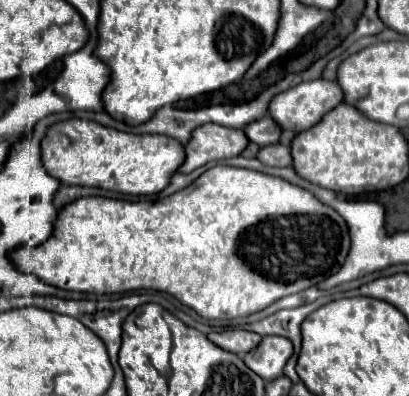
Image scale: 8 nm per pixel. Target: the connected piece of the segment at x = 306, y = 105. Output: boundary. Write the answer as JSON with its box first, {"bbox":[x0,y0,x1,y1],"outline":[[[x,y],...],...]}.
{"bbox":[267,80,341,132],"outline":[[[311,80],[311,82],[301,82],[285,92],[279,92],[273,96],[273,100],[267,106],[267,116],[277,122],[281,130],[291,130],[291,132],[301,132],[311,126],[315,126],[325,112],[341,104],[341,88],[337,88],[335,82],[329,80]]]}

